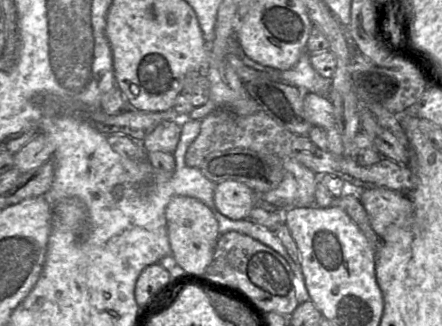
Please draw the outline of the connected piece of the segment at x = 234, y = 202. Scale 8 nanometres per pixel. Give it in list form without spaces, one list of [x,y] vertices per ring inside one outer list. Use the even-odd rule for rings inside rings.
[[[224,181],[216,184],[214,203],[218,211],[231,220],[248,219],[257,205],[257,193],[244,183]]]

